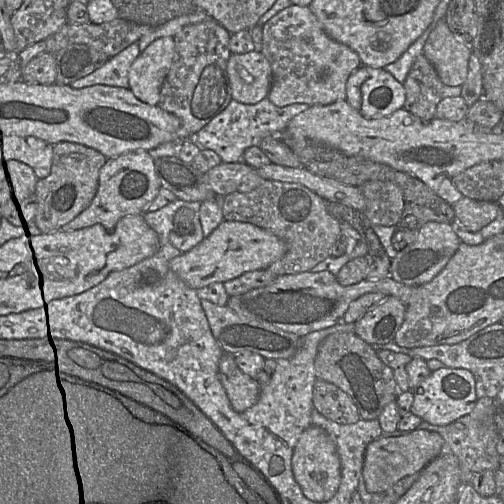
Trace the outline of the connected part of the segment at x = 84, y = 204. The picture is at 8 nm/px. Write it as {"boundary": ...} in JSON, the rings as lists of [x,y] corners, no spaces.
{"boundary":[[[59,142],[53,149],[51,173],[39,179],[36,188],[36,199],[44,206],[41,227],[49,233],[65,231],[65,227],[90,206],[98,190],[100,169],[107,161],[101,152],[79,143]]]}

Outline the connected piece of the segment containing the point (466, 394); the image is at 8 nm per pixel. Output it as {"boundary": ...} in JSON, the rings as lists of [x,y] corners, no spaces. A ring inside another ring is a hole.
{"boundary":[[[442,367],[416,386],[412,393],[414,401],[411,413],[433,425],[447,425],[473,411],[478,397],[473,374],[466,369]]]}

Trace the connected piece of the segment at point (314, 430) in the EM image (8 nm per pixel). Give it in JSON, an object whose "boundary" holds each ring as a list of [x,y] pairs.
{"boundary":[[[311,425],[301,434],[292,456],[294,478],[303,494],[314,502],[327,502],[337,492],[341,481],[341,462],[336,445],[321,427]]]}

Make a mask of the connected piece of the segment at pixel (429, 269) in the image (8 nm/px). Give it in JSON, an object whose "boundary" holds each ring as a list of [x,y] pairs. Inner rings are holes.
{"boundary":[[[427,222],[419,229],[417,236],[391,259],[389,276],[413,287],[426,284],[444,269],[460,244],[461,240],[450,223]]]}

